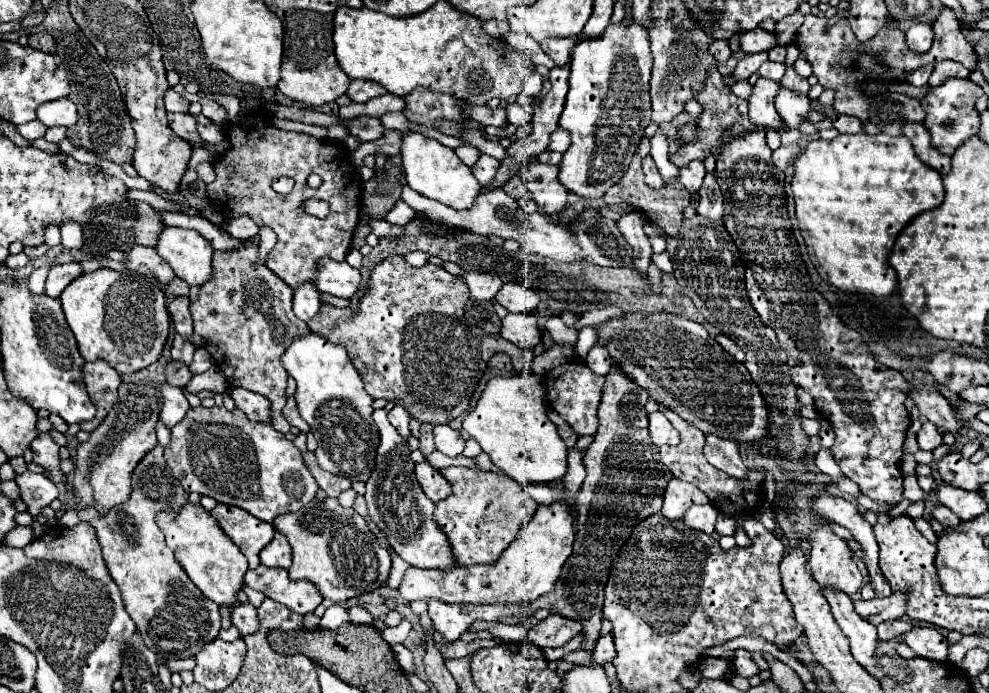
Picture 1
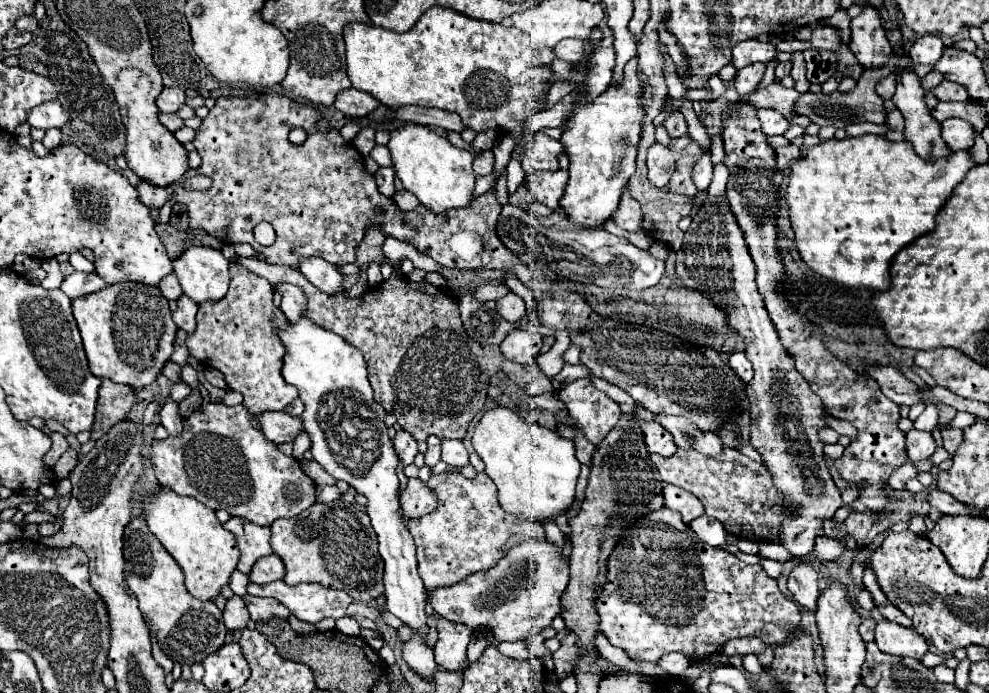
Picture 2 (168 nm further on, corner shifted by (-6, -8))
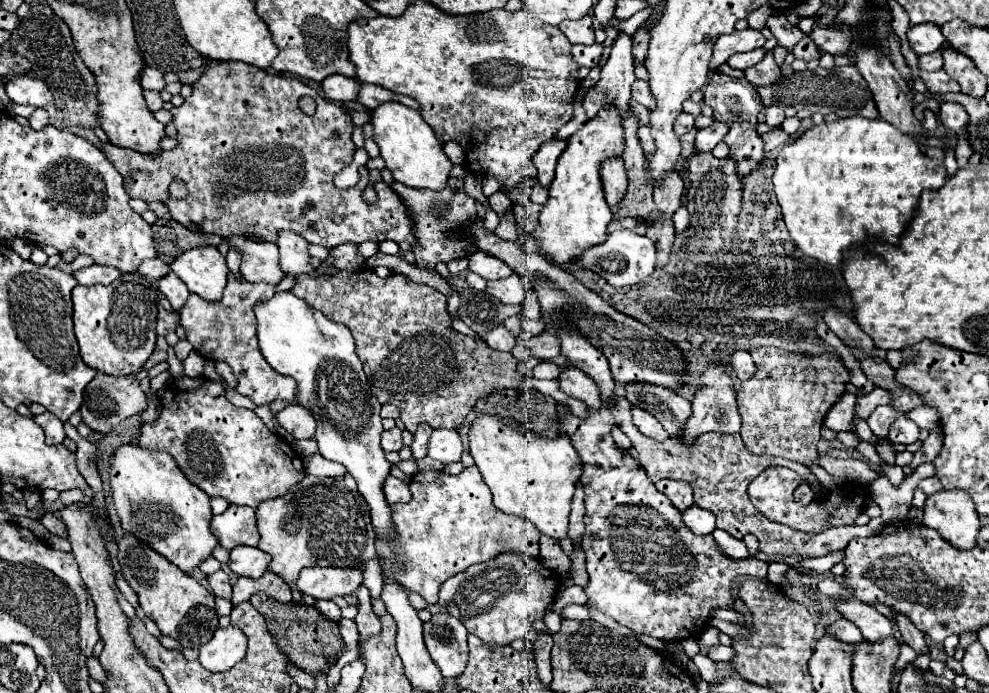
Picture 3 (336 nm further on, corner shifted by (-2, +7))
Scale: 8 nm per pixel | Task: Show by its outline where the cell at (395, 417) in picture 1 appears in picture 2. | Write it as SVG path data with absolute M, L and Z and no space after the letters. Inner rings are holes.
M400 430L400 432L394 436L394 440L392 440L392 442L394 442L394 450L396 450L396 454L398 454L400 462L402 462L404 466L412 464L412 462L414 462L414 456L418 454L416 440L414 440L408 432Z

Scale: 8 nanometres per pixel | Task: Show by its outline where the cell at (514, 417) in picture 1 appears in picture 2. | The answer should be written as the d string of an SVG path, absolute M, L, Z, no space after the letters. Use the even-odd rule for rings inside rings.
M496 406L488 410L482 420L478 422L474 436L472 436L472 446L474 452L482 458L486 464L486 474L492 478L492 482L498 488L498 502L500 506L522 520L528 522L546 522L546 520L556 520L562 512L566 512L572 502L574 502L574 490L576 490L576 480L580 474L580 462L574 456L574 442L562 438L558 432L552 432L548 428L540 428L534 424L524 422L516 412Z

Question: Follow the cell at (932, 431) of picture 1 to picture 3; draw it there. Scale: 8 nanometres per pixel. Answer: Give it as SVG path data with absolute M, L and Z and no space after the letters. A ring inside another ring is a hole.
M906 415L898 417L892 425L890 425L890 433L888 433L888 439L892 443L902 443L902 445L908 445L908 443L914 443L920 439L920 427L908 419Z

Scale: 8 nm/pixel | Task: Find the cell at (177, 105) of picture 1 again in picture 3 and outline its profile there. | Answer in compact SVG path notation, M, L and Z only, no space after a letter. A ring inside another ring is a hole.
M144 67L144 71L142 71L142 87L144 87L144 89L156 89L156 91L162 91L162 89L166 87L164 73L162 73L160 69Z

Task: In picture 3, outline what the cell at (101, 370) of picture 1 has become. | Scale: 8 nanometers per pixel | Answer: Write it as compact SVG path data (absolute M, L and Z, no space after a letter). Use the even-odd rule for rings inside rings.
M98 373L86 387L84 391L84 403L80 407L82 421L98 433L108 433L114 429L120 421L140 413L146 409L146 395L134 375L124 375L124 377L112 377L106 373Z

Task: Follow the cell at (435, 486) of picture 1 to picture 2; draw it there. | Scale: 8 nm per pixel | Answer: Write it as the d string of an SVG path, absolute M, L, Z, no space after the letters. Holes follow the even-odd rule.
M410 478L408 486L400 492L400 510L406 518L420 518L436 508L436 496L418 478Z

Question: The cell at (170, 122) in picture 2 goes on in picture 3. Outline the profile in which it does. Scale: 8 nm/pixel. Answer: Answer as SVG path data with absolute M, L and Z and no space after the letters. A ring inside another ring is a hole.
M144 91L144 99L146 99L150 111L158 111L158 109L164 107L164 101L162 101L158 91Z

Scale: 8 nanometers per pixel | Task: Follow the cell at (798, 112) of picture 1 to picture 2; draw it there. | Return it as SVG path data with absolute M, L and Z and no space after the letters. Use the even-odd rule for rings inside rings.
M774 82L766 88L758 88L748 96L748 102L754 104L756 108L772 108L776 112L780 112L782 116L786 116L788 120L792 120L794 116L798 116L794 112L794 100L800 94L794 88L786 88L780 82Z

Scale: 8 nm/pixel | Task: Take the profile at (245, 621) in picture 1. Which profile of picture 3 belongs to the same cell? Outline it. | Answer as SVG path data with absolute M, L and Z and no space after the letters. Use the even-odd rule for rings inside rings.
M222 569L208 575L208 587L216 597L222 597L222 599L228 599L228 601L232 599L232 585L230 585L228 575Z

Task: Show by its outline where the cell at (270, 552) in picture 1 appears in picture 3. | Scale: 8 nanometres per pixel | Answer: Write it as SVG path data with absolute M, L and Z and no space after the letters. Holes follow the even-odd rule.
M238 545L234 547L234 551L230 553L230 569L240 575L240 577L262 577L264 571L268 569L268 561L272 557L268 557L268 553L264 553L258 547L246 547L246 545Z

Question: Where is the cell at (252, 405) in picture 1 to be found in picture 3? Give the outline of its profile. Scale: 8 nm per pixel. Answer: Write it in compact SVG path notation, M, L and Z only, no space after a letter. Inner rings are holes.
M288 405L280 413L276 413L276 421L294 437L294 439L310 439L316 431L316 419L302 405Z

